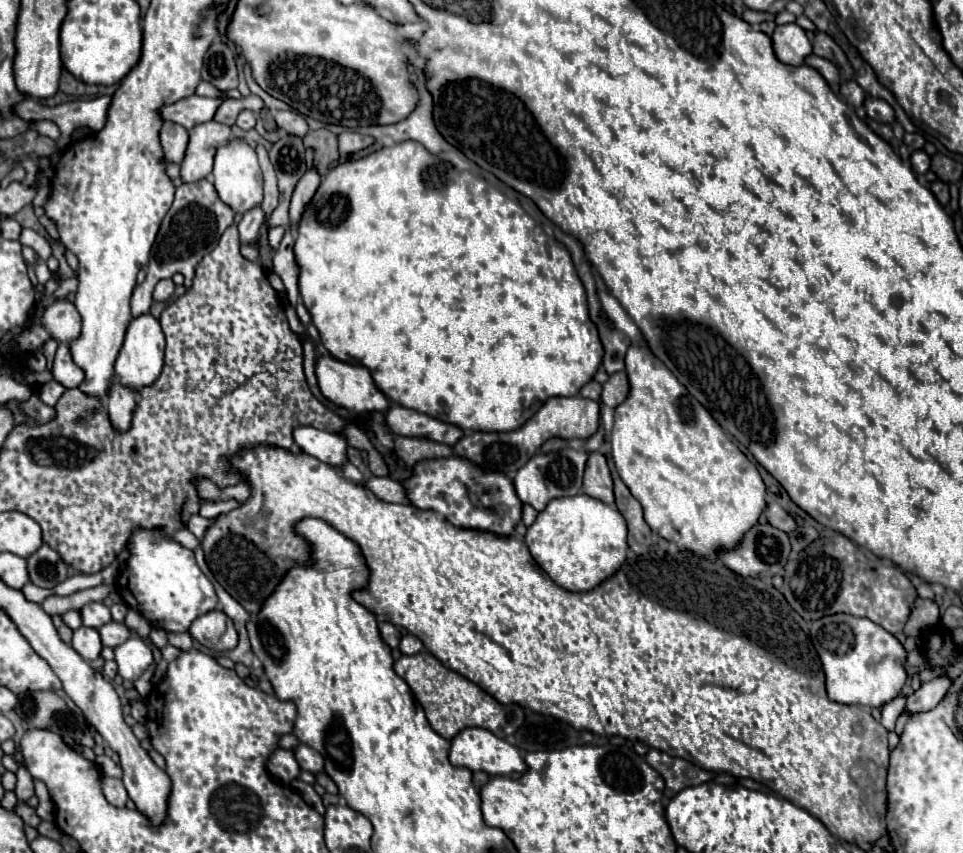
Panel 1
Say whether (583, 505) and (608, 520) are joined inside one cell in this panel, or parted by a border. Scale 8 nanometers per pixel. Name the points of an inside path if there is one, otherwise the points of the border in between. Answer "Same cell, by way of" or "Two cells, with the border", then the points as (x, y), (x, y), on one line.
Same cell, by way of (595, 519)

